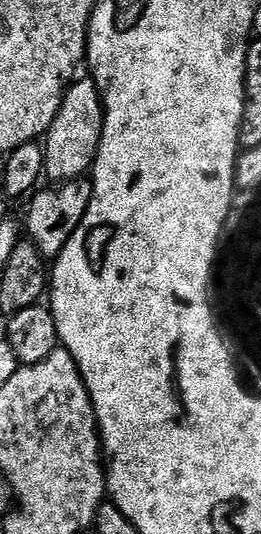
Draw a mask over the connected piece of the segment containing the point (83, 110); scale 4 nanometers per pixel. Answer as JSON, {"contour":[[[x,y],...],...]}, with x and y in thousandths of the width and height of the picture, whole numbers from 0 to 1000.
{"contour":[[[349,144],[314,146],[280,152],[261,163],[261,170],[245,174],[238,202],[222,202],[222,217],[207,217],[207,232],[192,232],[180,251],[161,258],[169,333],[199,345],[318,335],[368,303],[398,238],[398,195],[383,169]]]}

